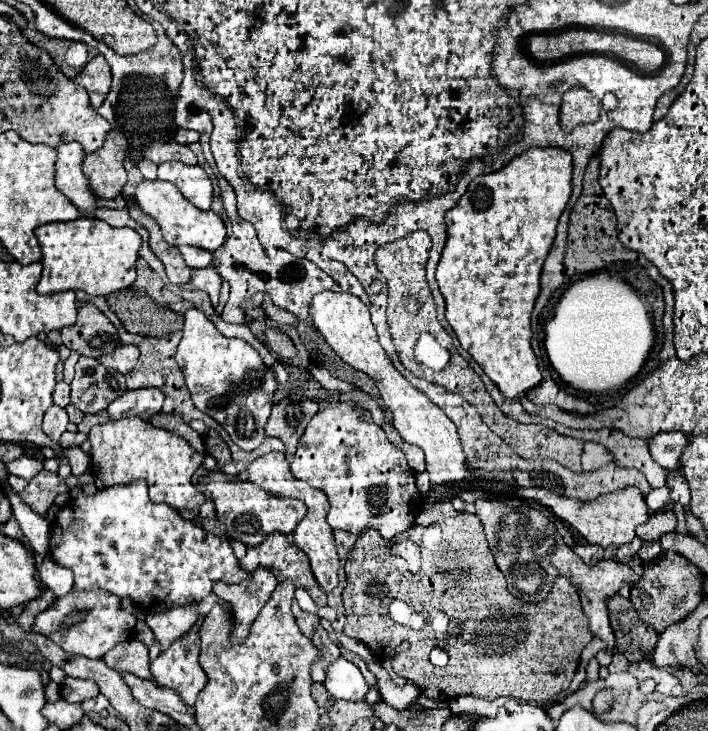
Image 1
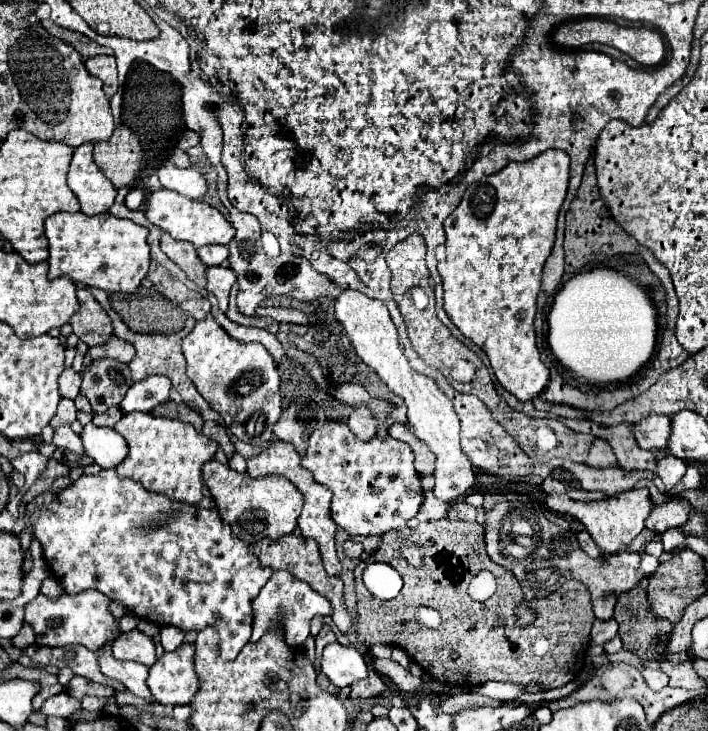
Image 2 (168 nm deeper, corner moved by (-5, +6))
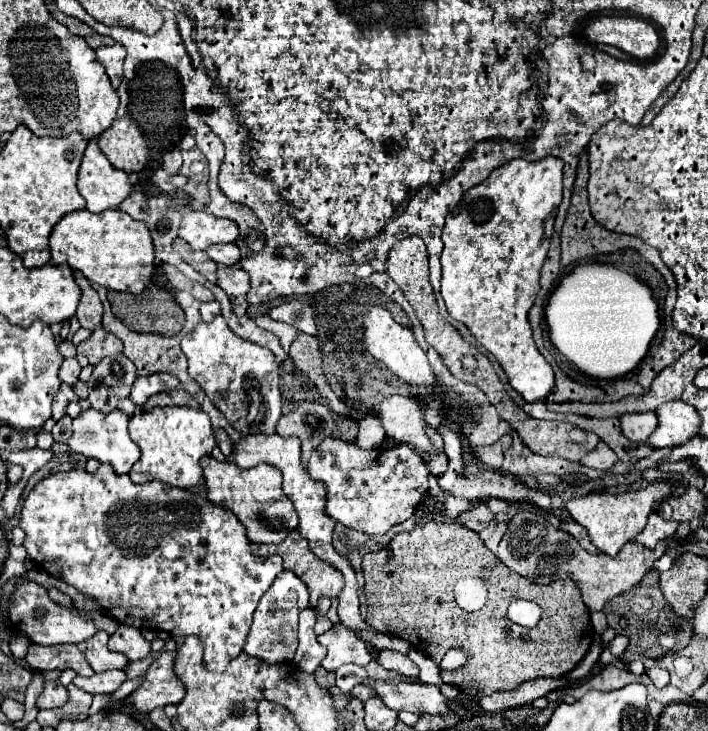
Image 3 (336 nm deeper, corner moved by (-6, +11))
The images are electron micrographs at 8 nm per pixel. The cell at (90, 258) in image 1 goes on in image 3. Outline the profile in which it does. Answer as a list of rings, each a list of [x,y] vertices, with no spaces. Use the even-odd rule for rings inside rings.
[[[109,209],[103,213],[71,211],[61,217],[53,227],[49,237],[51,263],[67,263],[71,269],[81,271],[89,283],[101,285],[113,291],[141,293],[153,275],[153,241],[147,225],[143,221],[131,219],[119,209]]]

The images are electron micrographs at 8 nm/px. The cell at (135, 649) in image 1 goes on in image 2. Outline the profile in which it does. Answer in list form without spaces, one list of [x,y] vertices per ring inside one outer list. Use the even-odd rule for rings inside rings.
[[[132,630],[122,636],[118,636],[112,644],[114,658],[118,660],[134,660],[144,666],[152,666],[156,662],[156,648],[150,636]]]

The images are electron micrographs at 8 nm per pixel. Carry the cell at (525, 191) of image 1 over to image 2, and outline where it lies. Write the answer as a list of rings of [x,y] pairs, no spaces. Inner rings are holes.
[[[546,150],[544,154],[526,160],[526,162],[510,162],[506,168],[502,168],[496,174],[484,176],[478,184],[470,184],[462,196],[462,202],[458,204],[458,208],[444,220],[444,230],[446,230],[446,258],[442,262],[438,262],[438,272],[442,276],[444,282],[444,310],[448,314],[448,318],[452,320],[452,324],[466,336],[470,338],[476,346],[480,346],[488,360],[490,366],[498,378],[498,382],[510,392],[514,394],[518,400],[522,402],[530,402],[532,398],[536,398],[548,384],[548,368],[544,366],[544,362],[540,360],[538,348],[536,348],[536,334],[534,334],[534,314],[536,314],[536,296],[540,292],[540,278],[542,278],[542,268],[546,258],[552,252],[554,246],[554,232],[556,232],[556,218],[560,212],[560,206],[564,202],[566,196],[566,188],[568,188],[568,168],[570,168],[570,158],[564,154],[564,150]]]

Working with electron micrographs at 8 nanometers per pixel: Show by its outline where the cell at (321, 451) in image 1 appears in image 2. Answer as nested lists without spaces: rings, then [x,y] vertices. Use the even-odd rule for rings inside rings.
[[[326,422],[322,428],[314,430],[306,456],[302,458],[302,466],[312,472],[318,484],[324,484],[332,490],[332,520],[352,536],[382,536],[388,530],[406,528],[406,522],[416,516],[424,500],[420,474],[414,470],[414,454],[406,442],[394,440],[392,436],[386,440],[372,438],[368,442],[362,442],[350,432],[348,424],[344,422]]]

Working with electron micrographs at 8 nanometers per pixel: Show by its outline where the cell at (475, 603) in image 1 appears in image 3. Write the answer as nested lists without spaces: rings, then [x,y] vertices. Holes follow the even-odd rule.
[[[429,521],[417,525],[411,531],[397,533],[389,545],[375,553],[363,555],[365,599],[367,617],[365,623],[385,635],[407,639],[415,651],[431,657],[437,665],[449,649],[461,649],[469,655],[469,661],[453,671],[441,669],[441,679],[459,687],[469,699],[495,693],[501,689],[515,689],[517,685],[537,677],[563,677],[573,671],[593,643],[593,627],[589,623],[589,609],[581,599],[579,585],[571,579],[555,581],[551,585],[535,585],[527,577],[505,567],[479,539],[479,535],[459,523]],[[489,569],[489,579],[483,581],[481,571]],[[527,597],[541,605],[543,615],[537,627],[525,629],[507,619],[507,607],[511,599]]]

